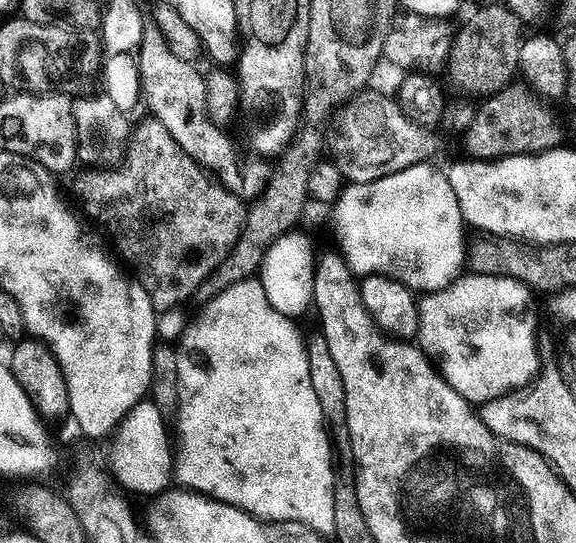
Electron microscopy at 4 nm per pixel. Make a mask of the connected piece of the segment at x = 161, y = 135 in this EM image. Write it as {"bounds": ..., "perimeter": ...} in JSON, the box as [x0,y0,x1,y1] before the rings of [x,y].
{"bounds":[74,116,247,314],"perimeter":[[[151,116],[145,117],[145,119],[131,129],[120,162],[113,166],[94,166],[96,168],[80,173],[74,182],[74,192],[80,198],[85,212],[106,228],[117,250],[128,260],[134,270],[132,272],[136,281],[150,296],[152,307],[155,308],[158,314],[164,314],[164,312],[182,303],[186,298],[189,297],[191,299],[202,280],[208,278],[210,272],[214,270],[218,263],[228,258],[228,254],[245,226],[247,205],[240,203],[241,199],[237,195],[230,193],[219,183],[216,183],[203,167],[200,167],[192,157],[186,155],[186,152],[178,147],[178,142],[174,140],[164,124]]]}

